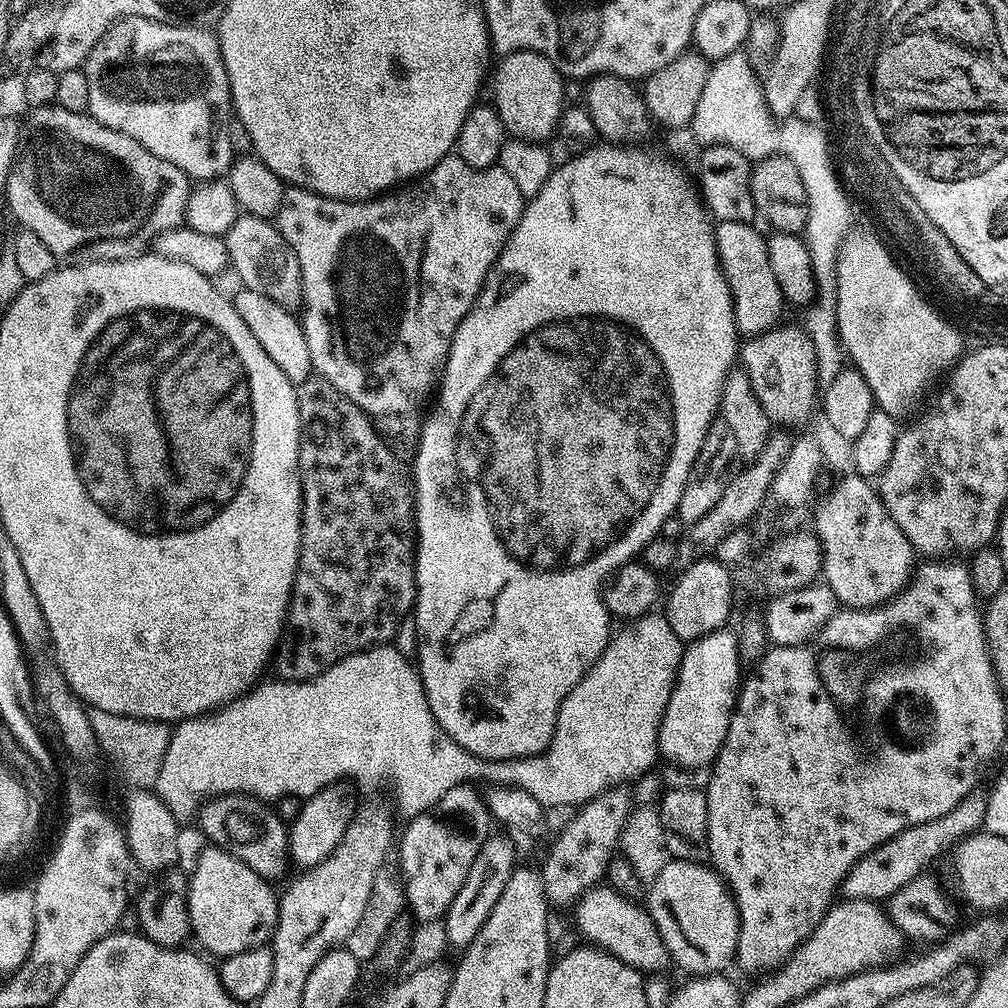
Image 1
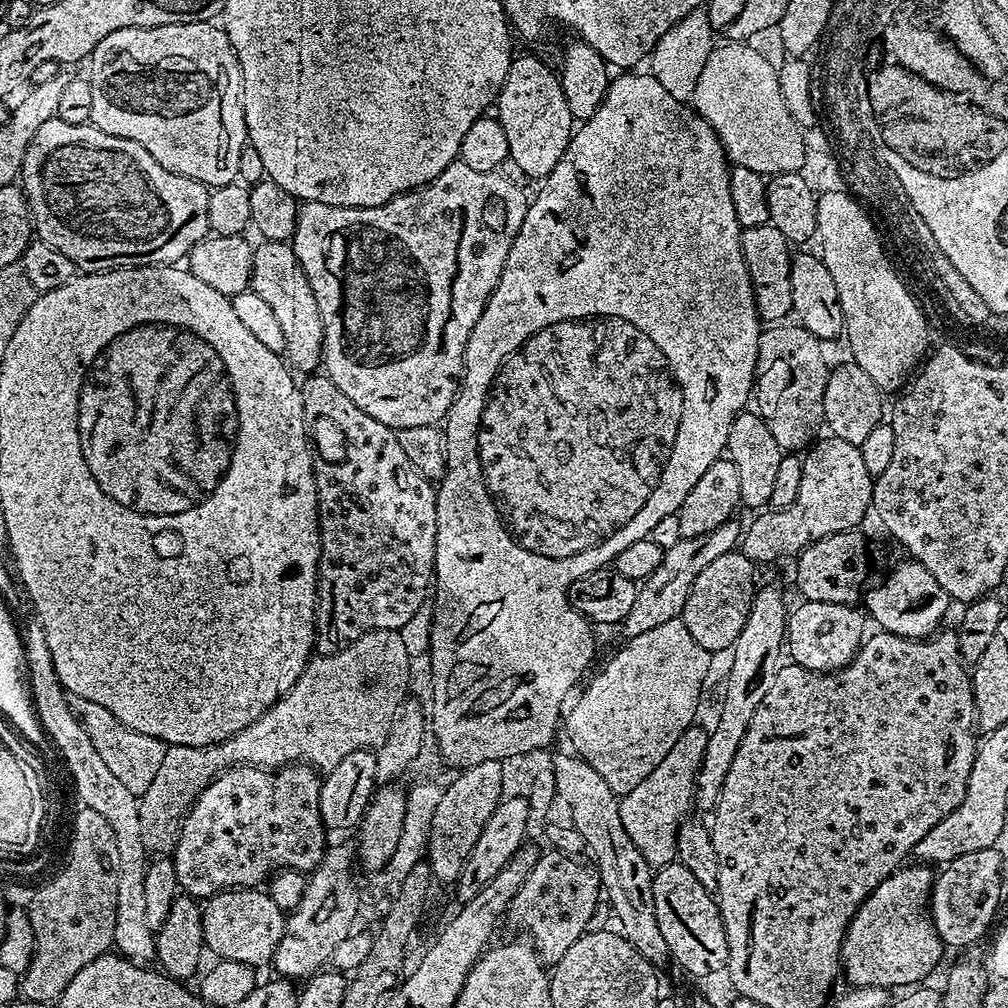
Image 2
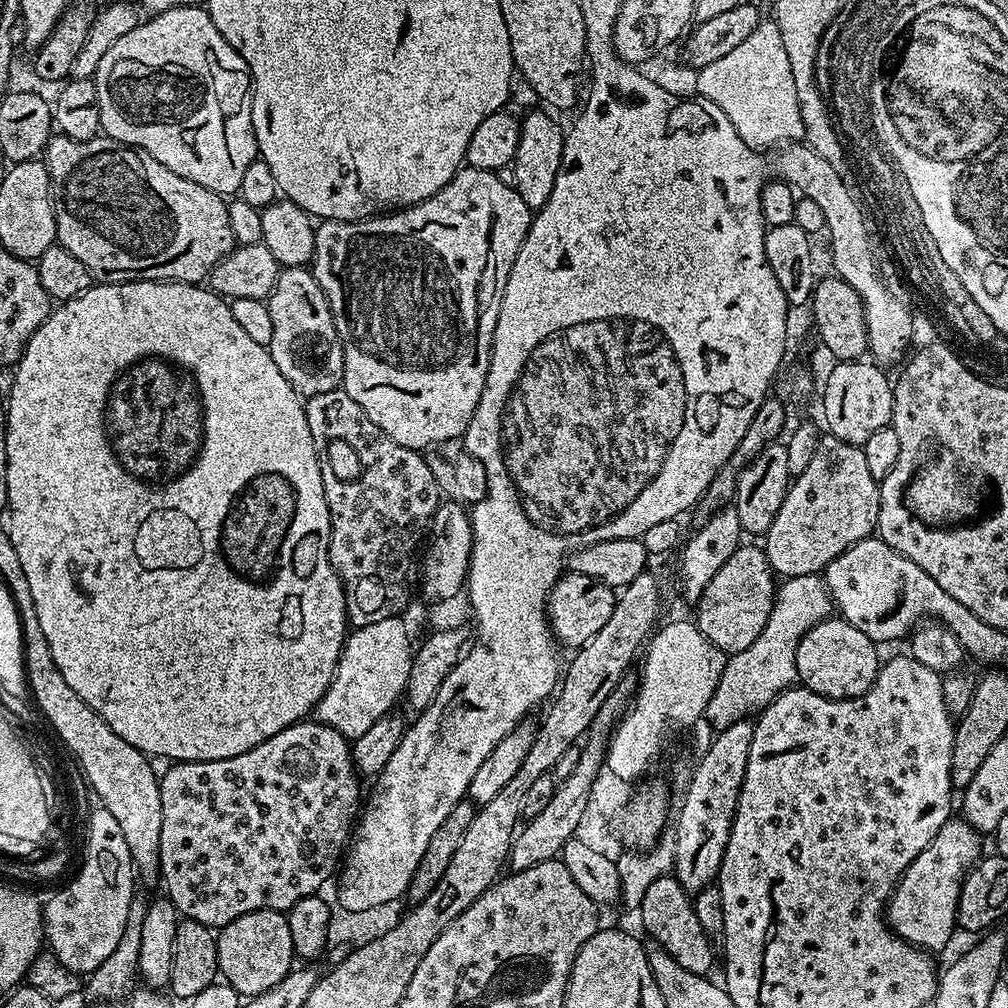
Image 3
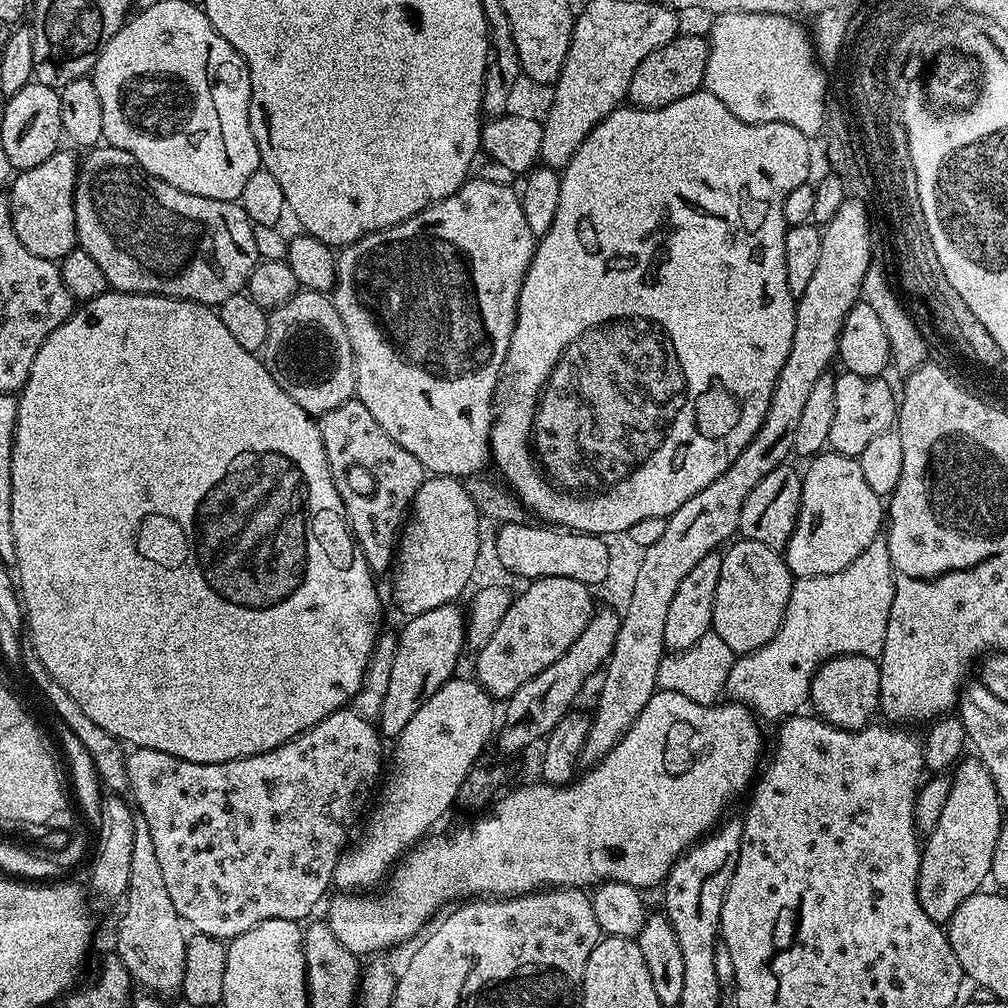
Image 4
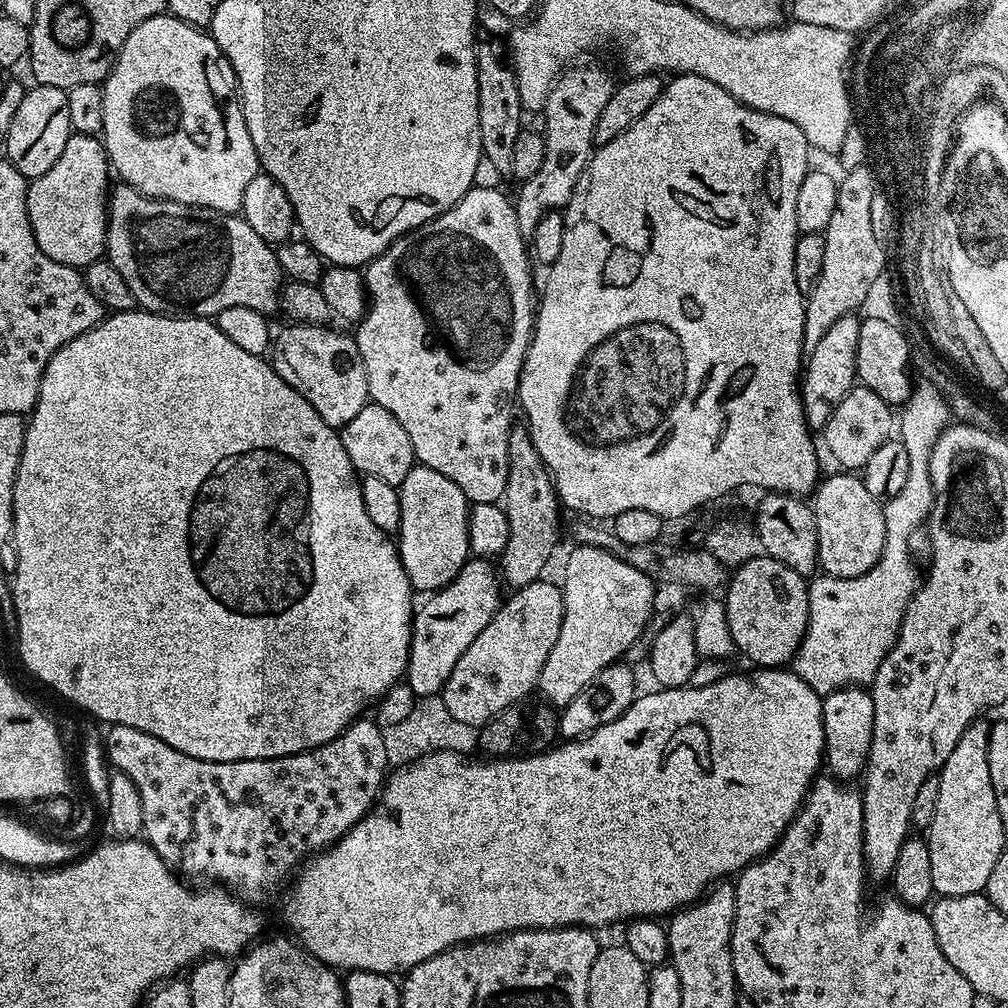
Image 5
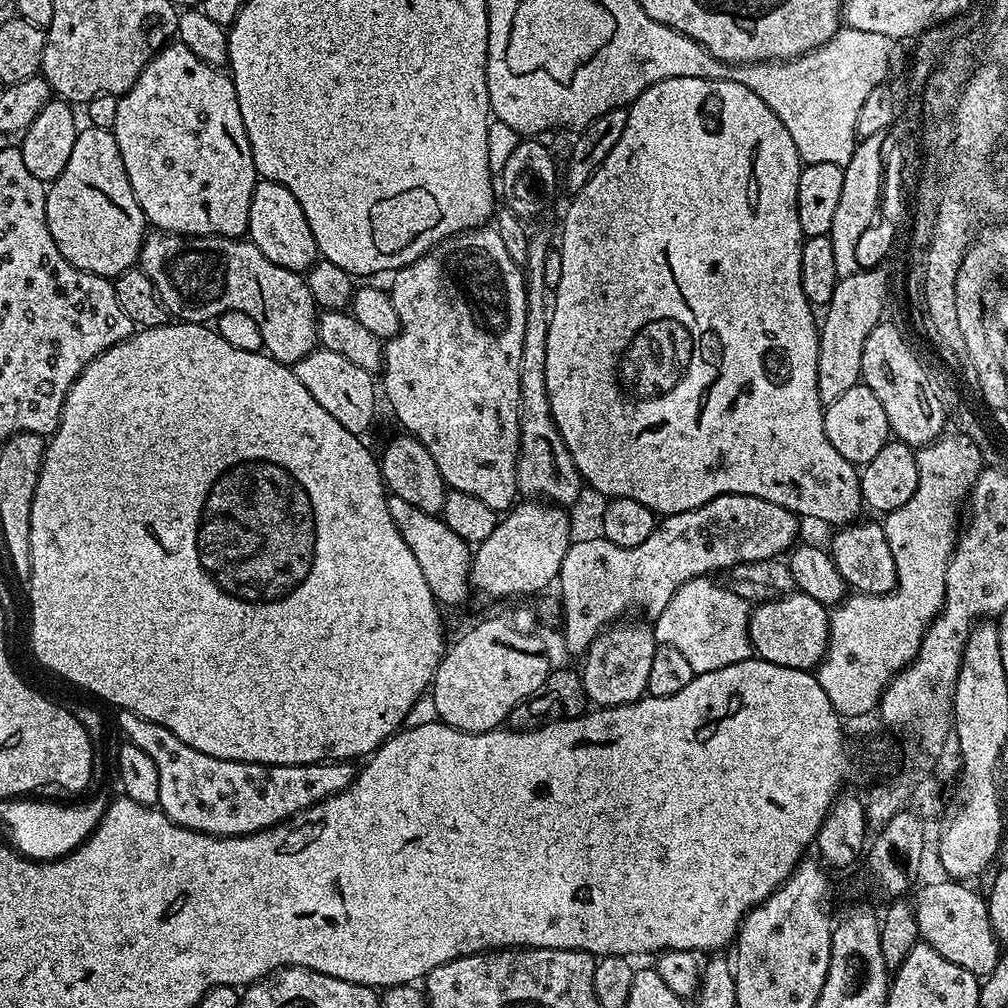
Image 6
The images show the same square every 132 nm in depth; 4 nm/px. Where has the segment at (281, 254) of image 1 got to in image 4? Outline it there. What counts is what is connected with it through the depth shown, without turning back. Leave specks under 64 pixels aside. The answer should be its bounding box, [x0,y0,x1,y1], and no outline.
[262,290,356,418]

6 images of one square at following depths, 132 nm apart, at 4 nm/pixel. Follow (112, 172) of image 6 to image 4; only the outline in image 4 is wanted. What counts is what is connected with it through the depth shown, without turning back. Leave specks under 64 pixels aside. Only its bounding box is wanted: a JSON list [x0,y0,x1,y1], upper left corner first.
[7,150,78,262]

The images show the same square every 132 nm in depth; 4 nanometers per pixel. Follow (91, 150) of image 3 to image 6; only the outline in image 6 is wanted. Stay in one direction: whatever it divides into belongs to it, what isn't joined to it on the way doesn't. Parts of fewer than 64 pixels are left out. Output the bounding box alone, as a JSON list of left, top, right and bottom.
[138,230,318,366]

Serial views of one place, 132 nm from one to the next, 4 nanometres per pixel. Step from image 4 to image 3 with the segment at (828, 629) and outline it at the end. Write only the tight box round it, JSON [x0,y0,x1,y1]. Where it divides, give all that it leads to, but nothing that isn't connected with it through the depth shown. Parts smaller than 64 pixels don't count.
[703,575,834,732]

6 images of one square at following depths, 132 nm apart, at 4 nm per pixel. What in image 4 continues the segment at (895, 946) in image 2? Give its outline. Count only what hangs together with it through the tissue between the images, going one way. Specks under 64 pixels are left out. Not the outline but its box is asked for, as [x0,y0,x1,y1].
[916,758,1002,922]

